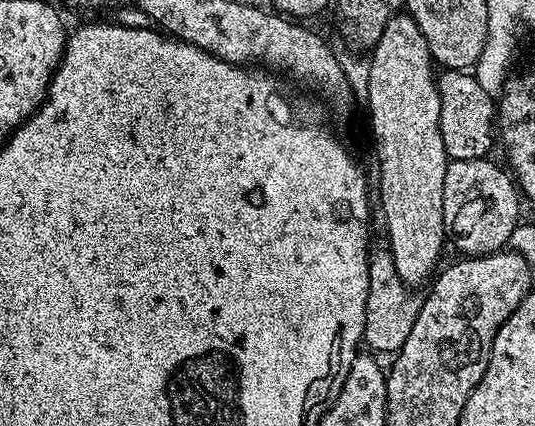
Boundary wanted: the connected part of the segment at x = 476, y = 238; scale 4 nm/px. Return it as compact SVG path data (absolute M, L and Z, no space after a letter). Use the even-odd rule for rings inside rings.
M453 160L445 170L444 221L455 227L455 244L464 257L488 256L508 247L507 239L515 232L519 220L519 200L517 186L502 167L491 161Z

